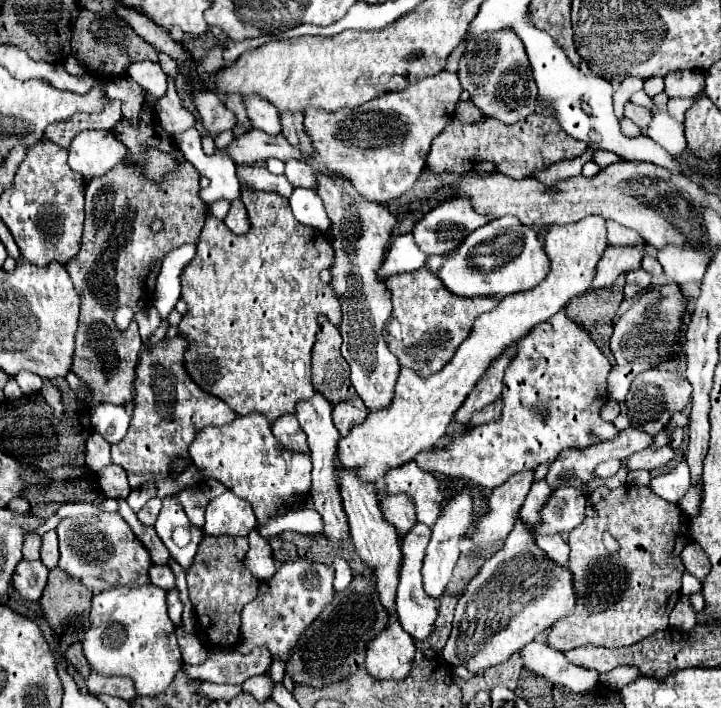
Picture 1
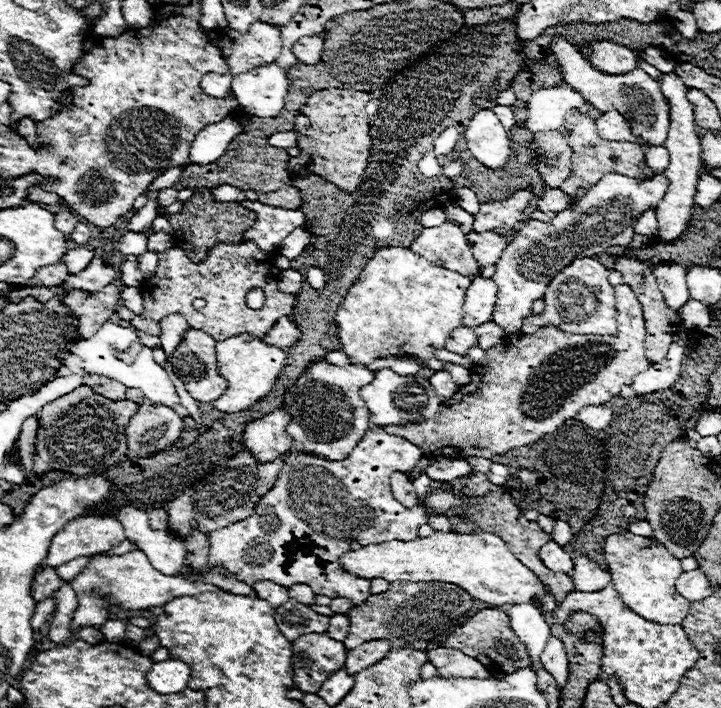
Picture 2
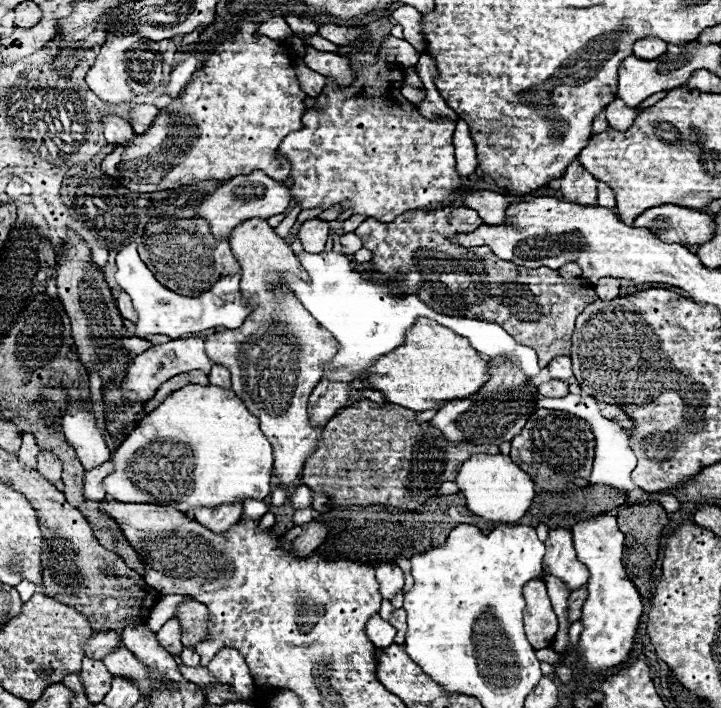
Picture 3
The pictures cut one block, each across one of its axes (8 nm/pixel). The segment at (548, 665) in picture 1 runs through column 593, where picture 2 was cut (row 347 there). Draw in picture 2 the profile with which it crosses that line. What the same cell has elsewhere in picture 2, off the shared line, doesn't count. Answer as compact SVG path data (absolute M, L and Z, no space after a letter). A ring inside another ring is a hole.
M674 336L674 342L670 344L670 350L662 362L652 364L648 370L642 374L634 376L634 392L640 394L650 394L662 388L670 388L682 372L682 362L686 360L686 350L688 350L688 338L686 336Z

